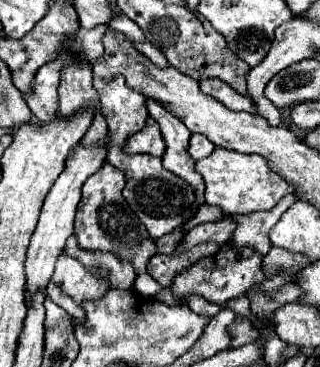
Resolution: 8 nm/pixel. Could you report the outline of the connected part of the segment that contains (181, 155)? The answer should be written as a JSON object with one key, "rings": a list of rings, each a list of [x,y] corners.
{"rings":[[[147,99],[147,109],[149,109],[149,115],[159,123],[161,133],[167,143],[167,151],[163,155],[163,167],[167,171],[173,171],[181,179],[185,179],[195,189],[195,195],[197,195],[195,205],[197,207],[203,205],[205,203],[203,201],[205,183],[203,183],[203,177],[195,171],[195,161],[191,159],[191,155],[187,151],[191,131],[177,117],[173,117],[167,109],[163,109],[163,105],[159,105],[157,101]]]}

